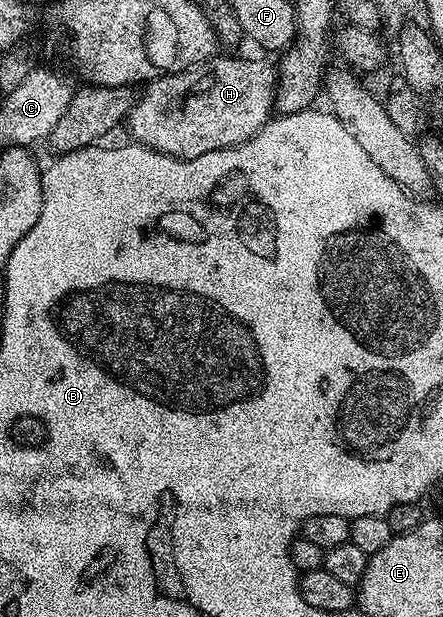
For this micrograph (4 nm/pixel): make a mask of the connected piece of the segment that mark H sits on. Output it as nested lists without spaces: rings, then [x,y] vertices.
[[[221,55],[184,71],[150,80],[145,87],[147,92],[134,100],[125,120],[126,126],[131,126],[131,135],[135,138],[132,140],[163,155],[172,155],[174,159],[196,159],[226,147],[239,147],[261,131],[273,115],[276,68],[263,59],[230,59]]]

